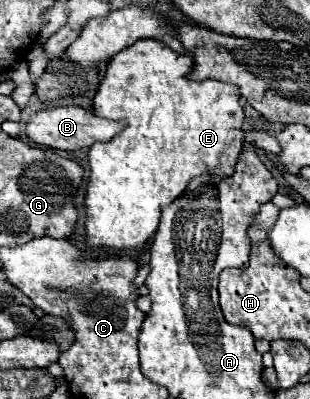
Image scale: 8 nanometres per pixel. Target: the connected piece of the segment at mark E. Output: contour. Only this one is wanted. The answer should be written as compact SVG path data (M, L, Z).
M157 40L135 42L111 58L105 78L93 98L93 114L111 120L125 120L127 126L109 142L97 142L87 150L91 174L85 192L85 246L89 250L101 250L105 246L131 250L143 246L155 234L163 206L169 206L179 198L189 180L203 174L213 174L217 178L233 174L245 138L245 116L239 104L239 90L237 86L217 80L193 82L183 76L177 78L177 70L191 70L191 66L193 60L189 56L175 54Z

